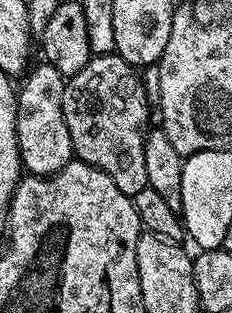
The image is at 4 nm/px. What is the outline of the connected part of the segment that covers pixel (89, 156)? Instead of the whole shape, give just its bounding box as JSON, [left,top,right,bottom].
[62,54,149,197]

